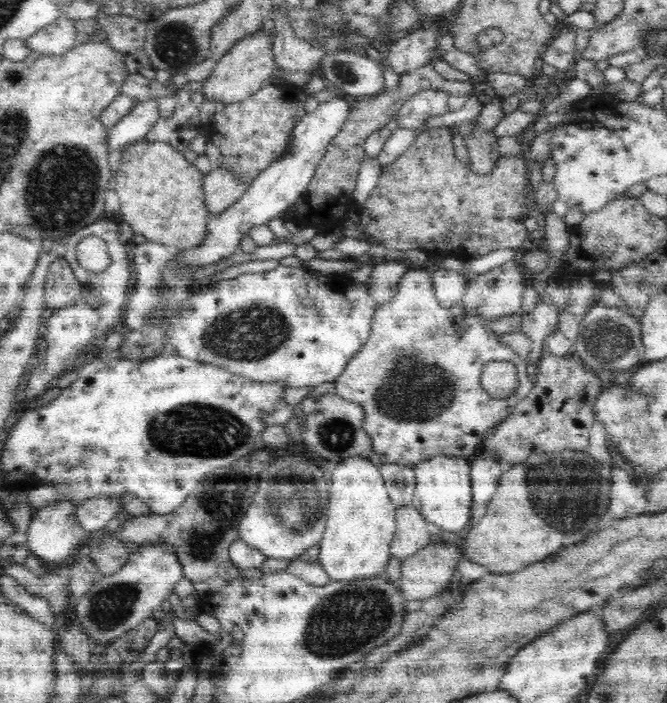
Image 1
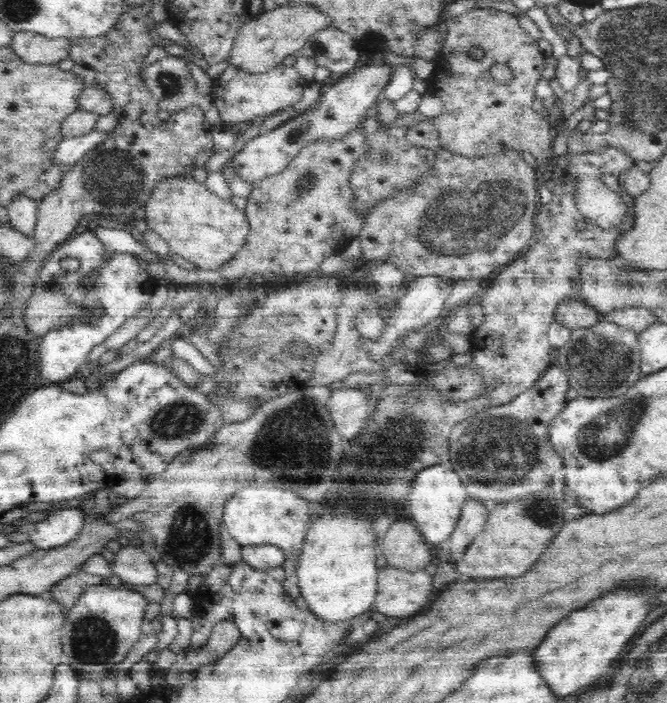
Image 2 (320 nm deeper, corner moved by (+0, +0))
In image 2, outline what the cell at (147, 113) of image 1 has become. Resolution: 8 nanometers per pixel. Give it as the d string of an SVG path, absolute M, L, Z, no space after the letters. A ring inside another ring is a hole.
M90 131L78 136L64 137L51 156L51 161L57 164L60 170L64 170L76 164L89 150L108 137L109 133L103 131Z

